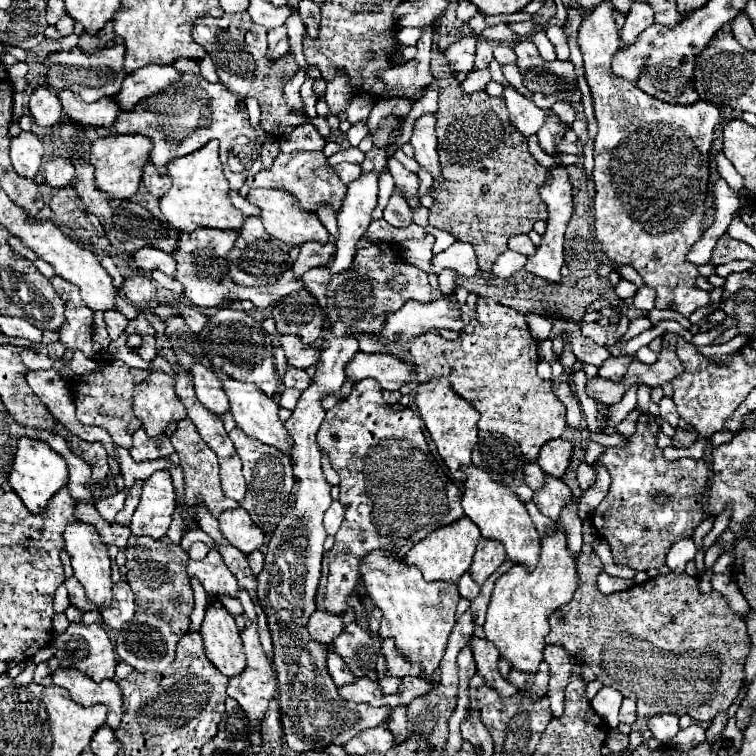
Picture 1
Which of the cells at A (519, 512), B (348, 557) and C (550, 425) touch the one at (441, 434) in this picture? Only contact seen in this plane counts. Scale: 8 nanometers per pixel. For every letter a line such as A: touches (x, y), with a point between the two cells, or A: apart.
A: touches (463, 466)
B: touches (419, 416)
C: touches (456, 393)

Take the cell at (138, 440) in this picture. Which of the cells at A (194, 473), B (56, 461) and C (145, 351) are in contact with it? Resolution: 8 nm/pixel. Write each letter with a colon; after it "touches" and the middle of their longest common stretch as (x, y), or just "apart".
A: touches (172, 445)
B: apart
C: apart

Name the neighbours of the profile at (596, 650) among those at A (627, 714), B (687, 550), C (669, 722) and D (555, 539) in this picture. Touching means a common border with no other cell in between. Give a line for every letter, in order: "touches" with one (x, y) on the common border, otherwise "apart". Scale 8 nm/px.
A: touches (635, 703)
B: touches (677, 573)
C: touches (664, 713)
D: touches (564, 603)

